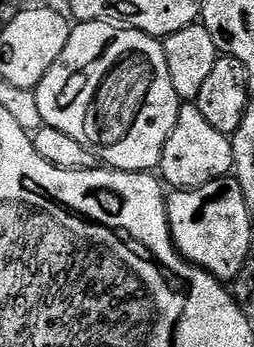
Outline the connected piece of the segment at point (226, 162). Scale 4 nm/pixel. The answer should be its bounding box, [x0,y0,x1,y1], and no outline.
[158,104,232,190]

